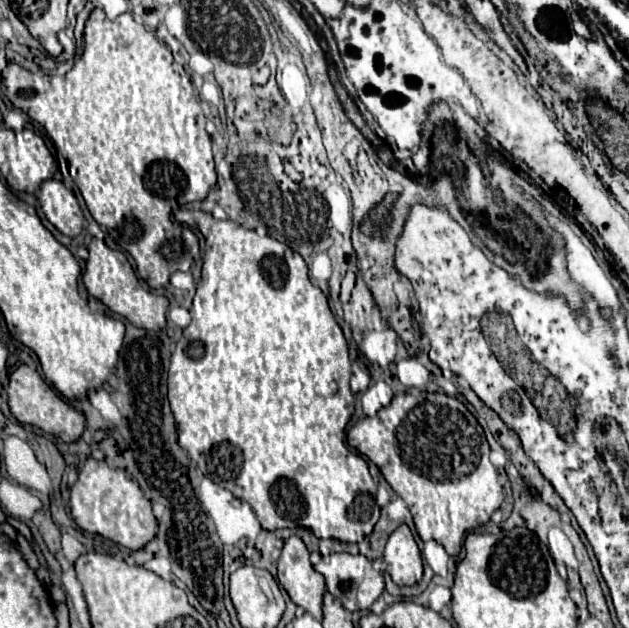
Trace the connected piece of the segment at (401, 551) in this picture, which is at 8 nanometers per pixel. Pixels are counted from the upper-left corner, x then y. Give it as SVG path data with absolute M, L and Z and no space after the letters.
M400 524L388 538L384 550L386 570L398 586L414 586L422 580L422 558L418 544L406 524Z

